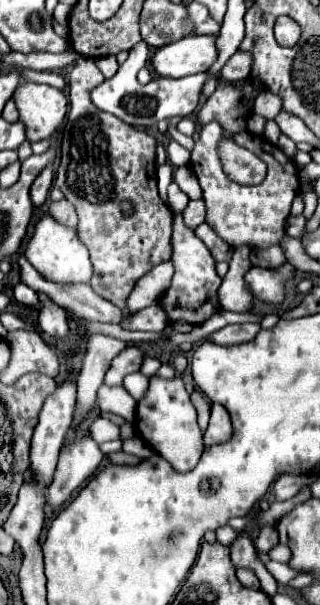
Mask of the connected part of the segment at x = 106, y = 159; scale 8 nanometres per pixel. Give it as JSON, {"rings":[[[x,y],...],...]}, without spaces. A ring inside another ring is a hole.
{"rings":[[[78,56],[74,68],[68,76],[70,80],[70,116],[62,132],[62,160],[56,172],[54,186],[62,190],[62,194],[74,204],[78,212],[78,238],[90,250],[90,260],[94,264],[94,276],[90,286],[102,298],[120,306],[124,318],[128,318],[126,300],[136,282],[148,274],[160,262],[170,260],[170,234],[172,234],[172,210],[160,200],[156,188],[156,138],[148,132],[134,130],[130,124],[122,122],[120,118],[98,110],[90,102],[90,90],[104,82],[100,68],[96,66],[94,58]],[[132,200],[136,210],[132,216],[124,216],[120,212],[120,202]]]}

